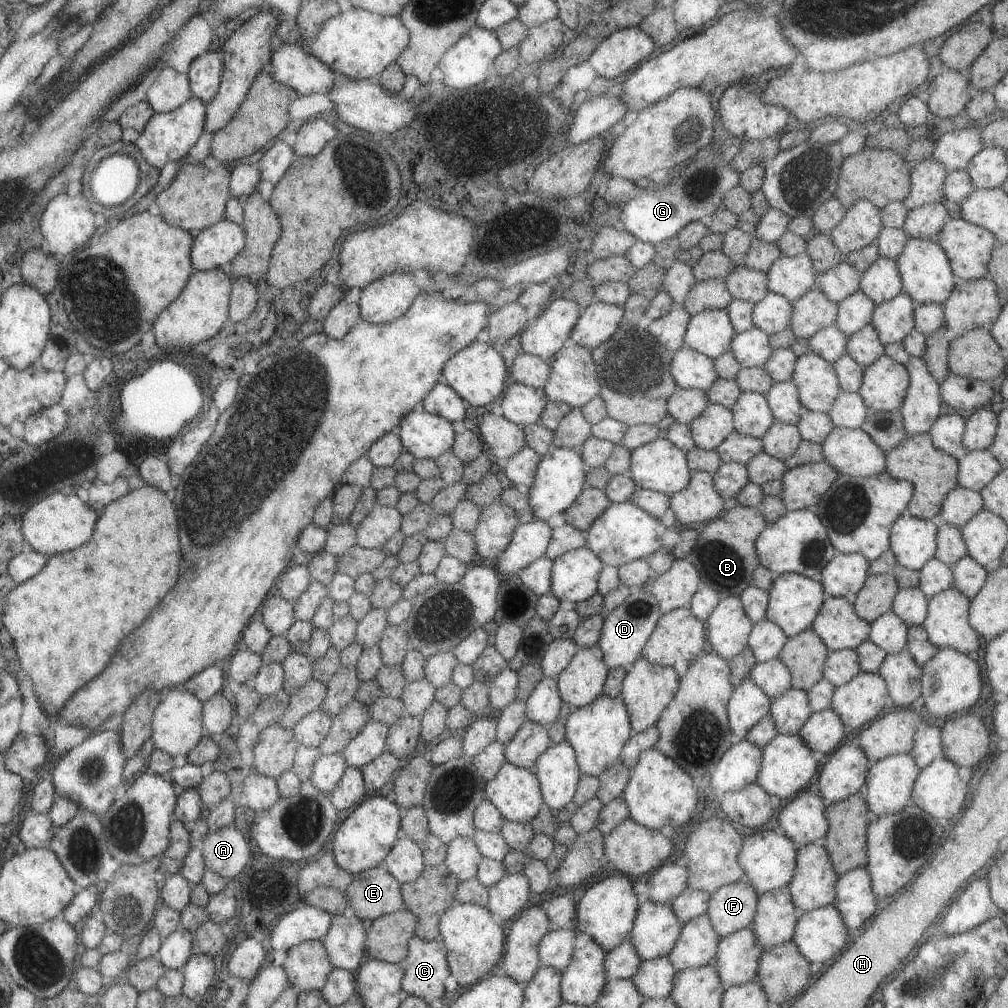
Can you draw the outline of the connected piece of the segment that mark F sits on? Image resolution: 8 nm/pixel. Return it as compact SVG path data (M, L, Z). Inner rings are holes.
M743 879L720 886L710 894L705 914L719 938L749 926L758 896Z

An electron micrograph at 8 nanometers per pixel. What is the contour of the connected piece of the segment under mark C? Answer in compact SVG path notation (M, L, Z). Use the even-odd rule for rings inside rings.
M411 937L406 944L405 958L402 958L398 965L403 969L400 987L407 996L416 996L428 1003L444 994L444 982L450 972L446 961L446 948L441 939L426 941Z

